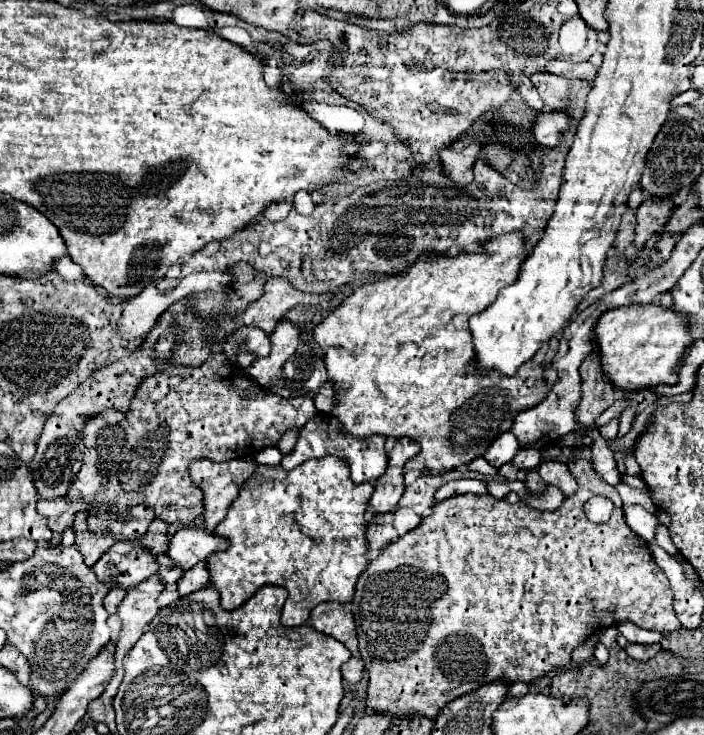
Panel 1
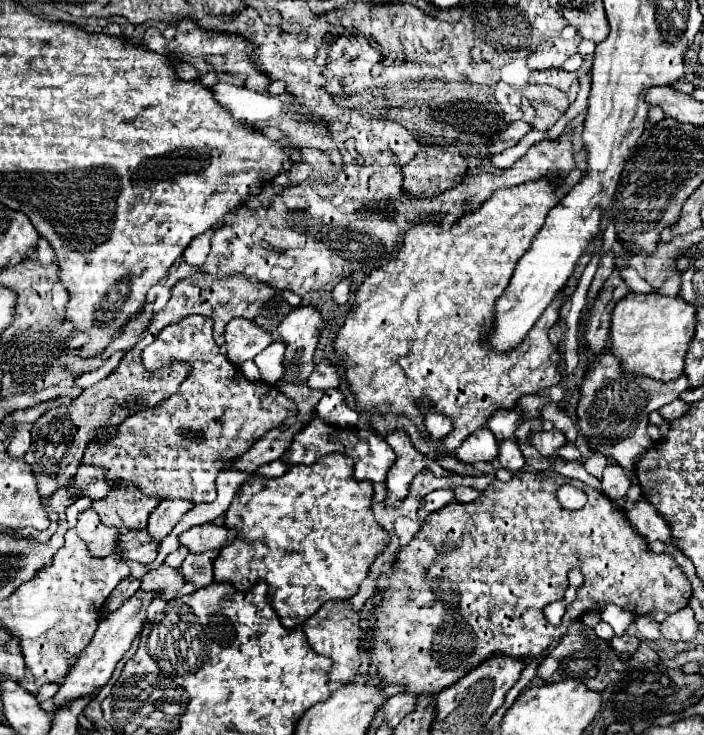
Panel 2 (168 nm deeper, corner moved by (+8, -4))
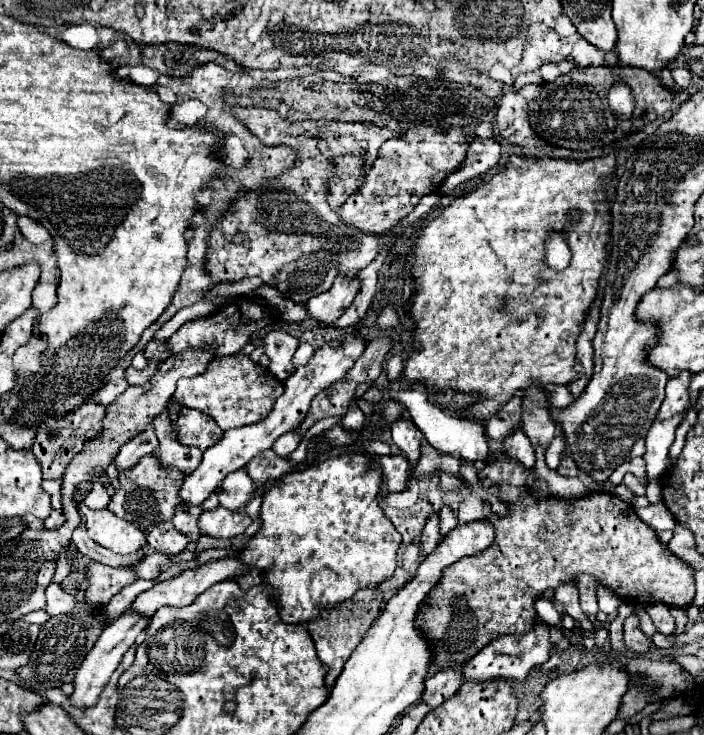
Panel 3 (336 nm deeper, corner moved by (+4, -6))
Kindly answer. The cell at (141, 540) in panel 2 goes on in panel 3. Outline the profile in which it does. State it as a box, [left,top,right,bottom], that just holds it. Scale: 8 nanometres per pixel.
[146,522,188,556]

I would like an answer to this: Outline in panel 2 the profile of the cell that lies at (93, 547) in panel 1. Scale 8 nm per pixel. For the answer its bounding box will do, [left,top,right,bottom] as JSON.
[76,510,120,558]

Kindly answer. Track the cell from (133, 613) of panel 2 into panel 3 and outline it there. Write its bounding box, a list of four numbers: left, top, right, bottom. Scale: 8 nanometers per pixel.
[130,558,248,618]

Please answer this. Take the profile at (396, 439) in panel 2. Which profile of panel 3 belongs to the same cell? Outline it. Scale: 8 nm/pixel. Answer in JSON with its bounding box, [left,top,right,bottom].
[392,418,422,468]

